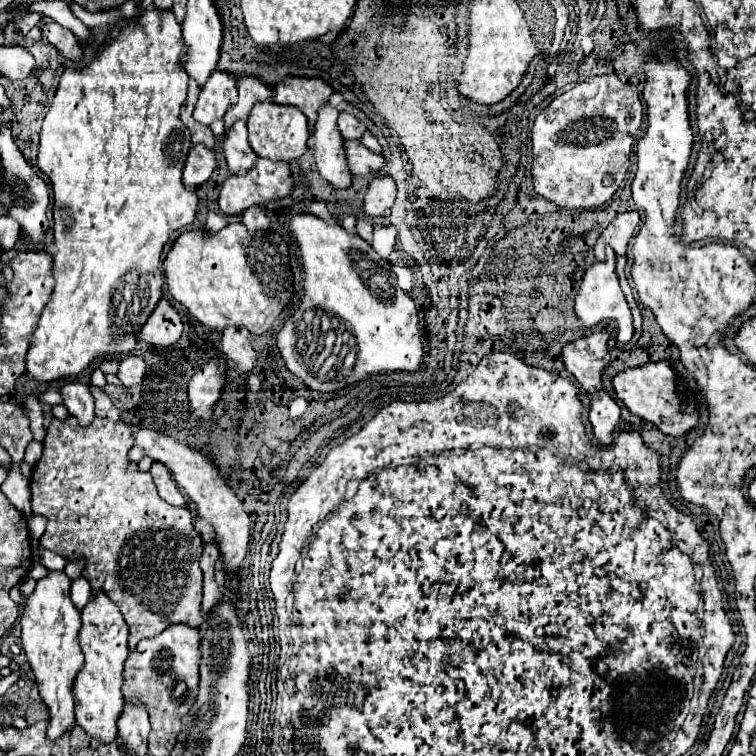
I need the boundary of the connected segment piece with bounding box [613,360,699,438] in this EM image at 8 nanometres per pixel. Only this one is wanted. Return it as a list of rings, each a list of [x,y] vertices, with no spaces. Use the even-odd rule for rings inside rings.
[[[663,360],[657,364],[647,364],[643,368],[623,370],[613,378],[613,388],[617,398],[639,418],[655,424],[663,434],[685,436],[699,424],[699,400],[685,396],[685,410],[681,410],[681,398],[677,396],[677,376],[671,366]]]

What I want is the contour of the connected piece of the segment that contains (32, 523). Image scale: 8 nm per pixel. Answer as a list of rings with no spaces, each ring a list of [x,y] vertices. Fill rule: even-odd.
[[[31,516],[29,518],[29,530],[31,530],[31,538],[33,540],[39,540],[43,536],[45,524],[47,524],[47,520],[43,516]]]

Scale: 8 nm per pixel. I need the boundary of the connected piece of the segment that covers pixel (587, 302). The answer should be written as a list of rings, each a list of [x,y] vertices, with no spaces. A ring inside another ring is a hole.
[[[607,248],[607,260],[595,262],[591,268],[587,268],[587,272],[581,280],[579,294],[575,298],[575,314],[587,328],[593,328],[597,324],[613,324],[617,340],[627,344],[633,338],[633,318],[631,318],[631,308],[619,288],[615,262],[617,262],[615,252],[611,248]]]

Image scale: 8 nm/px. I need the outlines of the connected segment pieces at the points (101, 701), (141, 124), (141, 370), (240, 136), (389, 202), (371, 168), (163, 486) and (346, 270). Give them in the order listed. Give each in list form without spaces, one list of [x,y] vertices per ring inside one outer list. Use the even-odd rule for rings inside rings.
[[[97,592],[91,602],[81,612],[83,626],[79,630],[79,646],[85,656],[85,664],[79,670],[75,678],[73,694],[79,700],[77,706],[77,724],[97,742],[109,744],[117,738],[117,720],[123,710],[123,662],[129,656],[129,644],[127,644],[127,624],[123,622],[123,616],[119,614],[119,608],[107,598],[107,594]]]
[[[147,10],[137,20],[127,20],[117,38],[111,40],[107,48],[103,48],[97,58],[83,70],[65,70],[61,76],[61,84],[55,92],[55,98],[51,102],[51,108],[43,120],[41,132],[39,132],[39,154],[37,154],[37,166],[39,170],[49,178],[53,188],[53,236],[57,254],[53,256],[53,276],[55,276],[55,288],[45,304],[37,330],[33,332],[33,344],[27,354],[27,374],[37,382],[55,382],[65,376],[79,378],[97,358],[103,358],[107,354],[129,354],[135,348],[137,334],[141,326],[147,322],[155,306],[159,304],[163,296],[163,272],[159,270],[163,248],[171,242],[171,236],[177,230],[183,230],[193,224],[195,210],[197,210],[197,196],[191,190],[185,190],[181,174],[183,166],[191,148],[191,138],[187,126],[179,120],[179,108],[187,96],[187,74],[183,72],[179,64],[179,56],[185,54],[187,48],[181,38],[181,26],[177,24],[173,12],[159,12],[159,10]]]
[[[129,356],[125,360],[121,360],[119,364],[119,380],[123,382],[123,386],[137,386],[143,382],[145,378],[145,360],[139,356]]]
[[[237,120],[225,134],[223,150],[231,174],[245,174],[247,170],[251,170],[251,166],[255,166],[257,156],[247,142],[247,126],[243,120]]]
[[[377,176],[367,194],[365,194],[365,206],[363,206],[363,214],[377,218],[383,216],[395,202],[395,182],[391,180],[391,176]]]
[[[347,140],[345,142],[345,152],[347,152],[347,162],[353,174],[363,176],[363,174],[375,174],[383,168],[385,158],[381,154],[375,154],[367,150],[361,142],[357,140]]]
[[[153,462],[153,466],[151,466],[151,476],[153,476],[153,482],[155,482],[155,486],[157,486],[159,496],[161,496],[165,502],[169,502],[169,504],[173,504],[173,506],[185,506],[185,504],[187,504],[183,492],[175,486],[175,482],[173,482],[171,472],[167,470],[167,466],[163,466],[163,464],[159,464],[159,462]]]
[[[311,214],[293,216],[289,228],[297,238],[303,254],[305,294],[299,310],[285,322],[285,326],[277,334],[277,348],[285,360],[287,370],[299,376],[299,380],[307,388],[317,392],[343,390],[369,374],[419,370],[425,354],[419,312],[415,302],[397,286],[397,276],[393,274],[389,264],[363,238],[351,236],[345,232],[343,226],[331,226],[325,220],[315,218]]]

